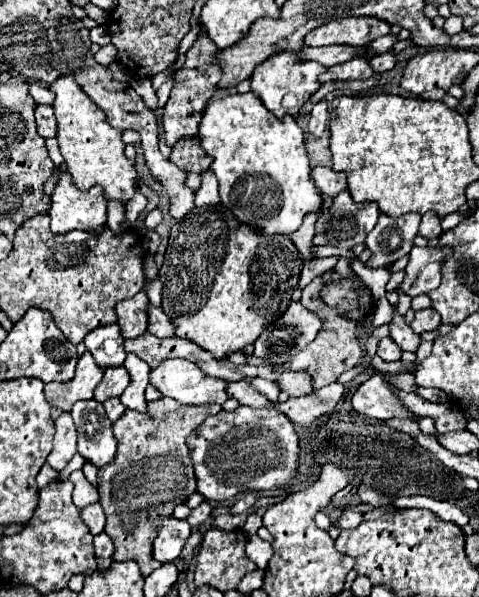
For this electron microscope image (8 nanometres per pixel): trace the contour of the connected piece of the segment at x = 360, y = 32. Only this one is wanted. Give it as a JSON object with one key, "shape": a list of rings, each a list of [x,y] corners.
{"shape":[[[367,16],[339,18],[309,32],[305,36],[305,46],[331,46],[331,44],[367,46],[375,38],[389,34],[389,28],[391,26],[379,18]]]}

